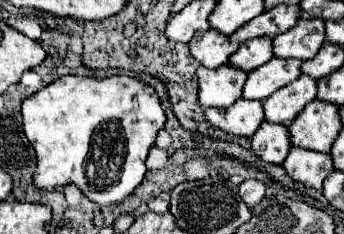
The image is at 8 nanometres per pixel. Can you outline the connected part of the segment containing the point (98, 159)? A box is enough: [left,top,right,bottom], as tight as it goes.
[21,75,165,205]

